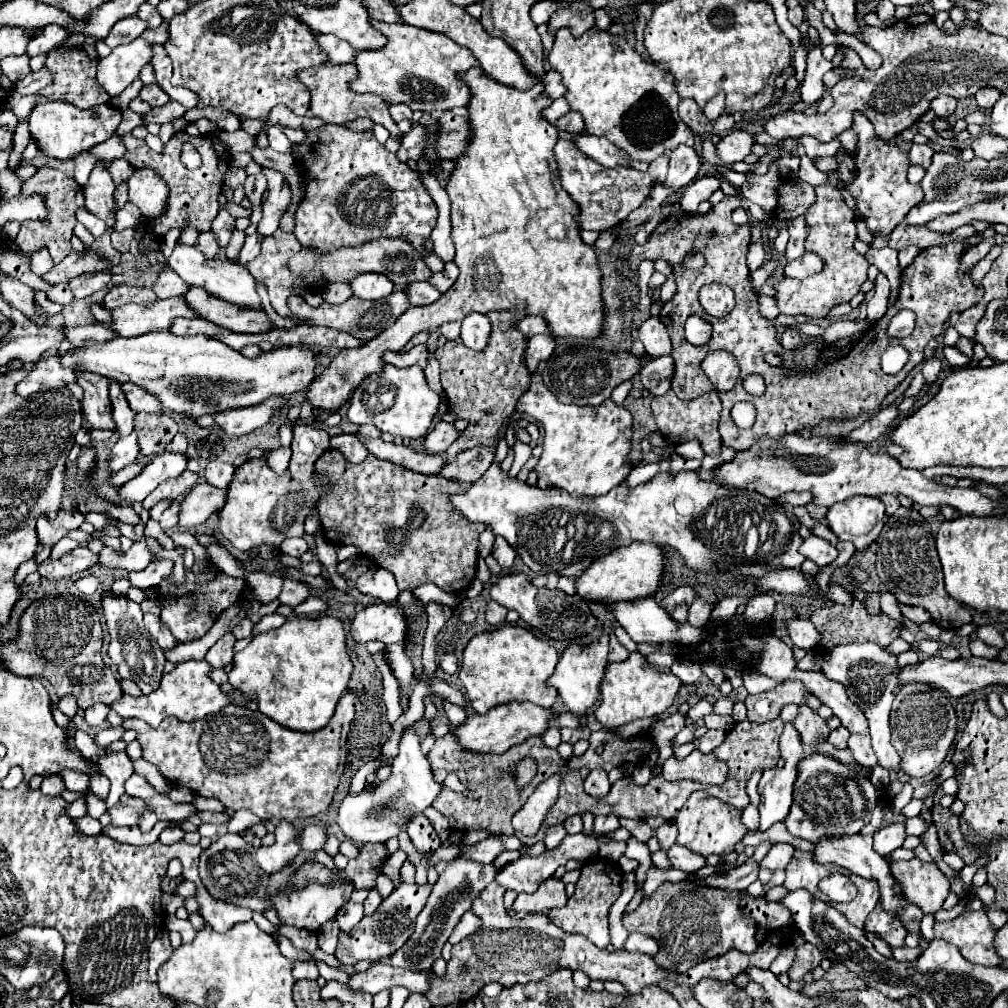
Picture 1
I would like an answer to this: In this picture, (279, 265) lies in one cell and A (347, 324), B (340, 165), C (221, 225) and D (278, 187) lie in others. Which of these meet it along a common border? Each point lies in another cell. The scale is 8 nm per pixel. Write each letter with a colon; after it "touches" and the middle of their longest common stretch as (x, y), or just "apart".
A: touches (288, 305)
B: touches (296, 239)
C: apart
D: touches (272, 233)

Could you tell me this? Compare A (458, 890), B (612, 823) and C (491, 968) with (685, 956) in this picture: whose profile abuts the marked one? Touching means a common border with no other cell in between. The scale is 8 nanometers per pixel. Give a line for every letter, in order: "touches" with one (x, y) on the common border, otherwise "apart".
A: apart
B: apart
C: touches (663, 967)

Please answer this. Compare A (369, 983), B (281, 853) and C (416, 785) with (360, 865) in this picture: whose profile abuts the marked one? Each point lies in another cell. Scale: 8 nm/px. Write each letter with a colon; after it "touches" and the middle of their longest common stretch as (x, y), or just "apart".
A: apart
B: apart
C: touches (373, 842)

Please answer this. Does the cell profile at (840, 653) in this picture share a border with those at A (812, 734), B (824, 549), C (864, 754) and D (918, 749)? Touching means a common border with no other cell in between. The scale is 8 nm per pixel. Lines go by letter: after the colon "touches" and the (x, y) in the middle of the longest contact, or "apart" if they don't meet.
A: apart
B: apart
C: touches (872, 749)
D: touches (890, 731)

